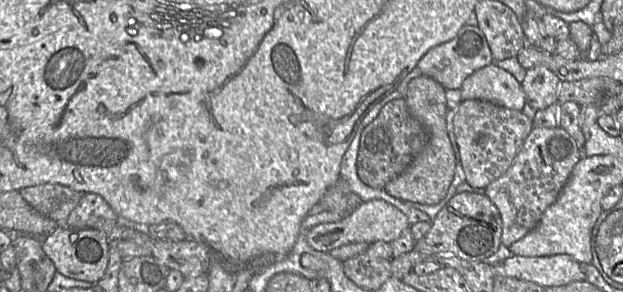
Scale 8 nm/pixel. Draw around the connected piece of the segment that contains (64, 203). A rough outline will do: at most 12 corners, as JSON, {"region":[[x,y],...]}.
{"region":[[58,183],[19,190],[37,212],[66,222],[83,194]]}

